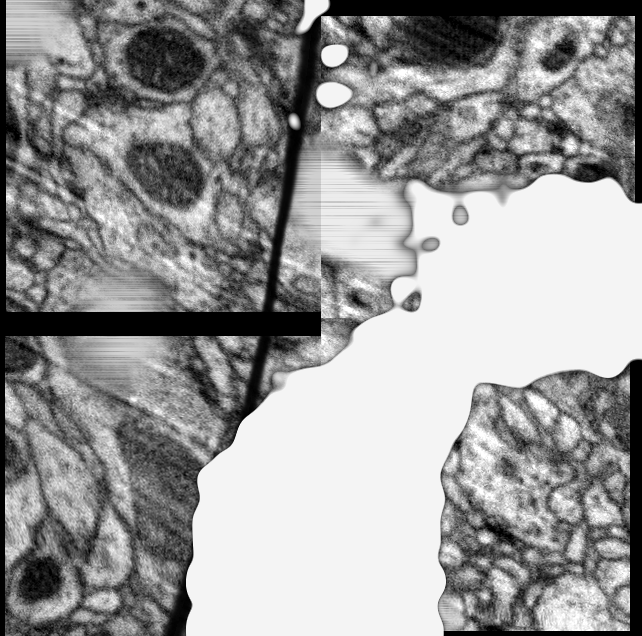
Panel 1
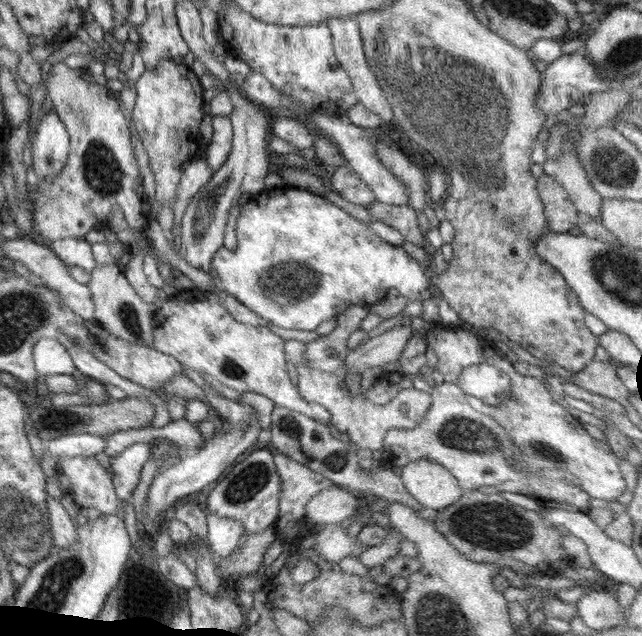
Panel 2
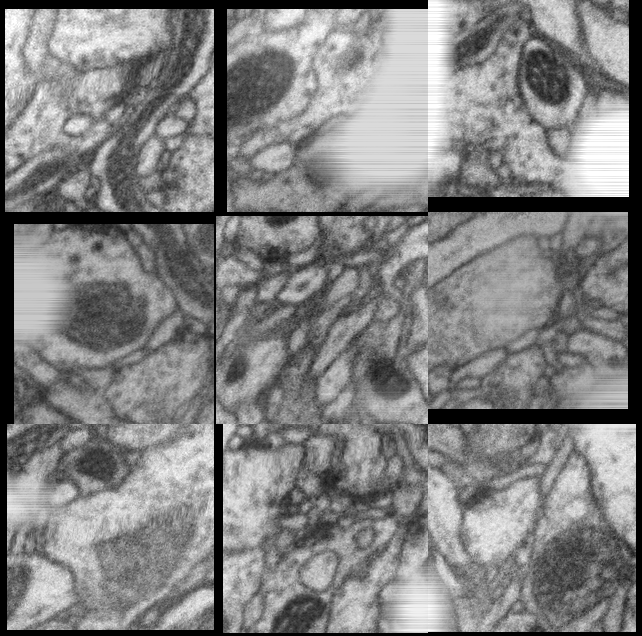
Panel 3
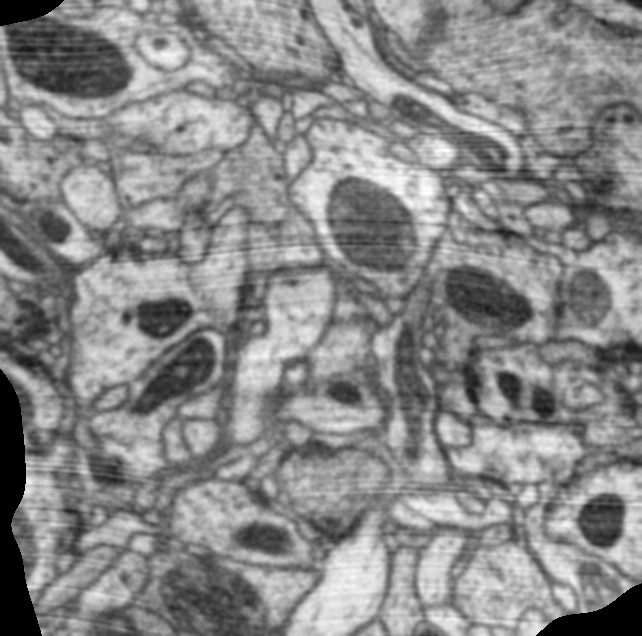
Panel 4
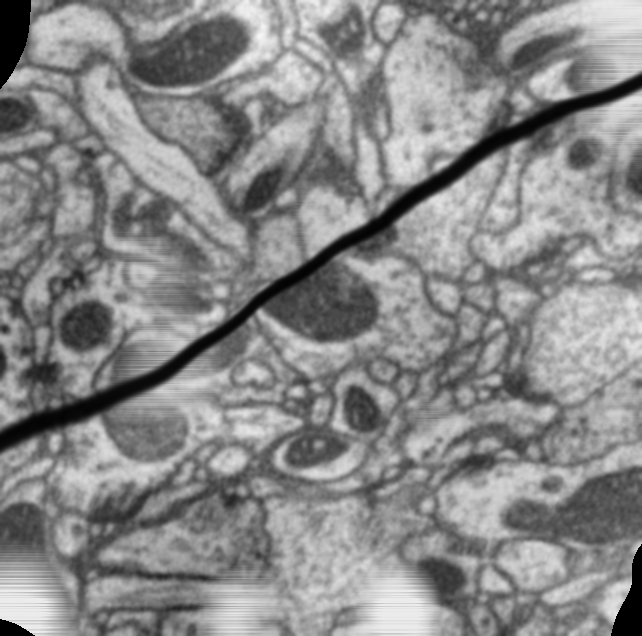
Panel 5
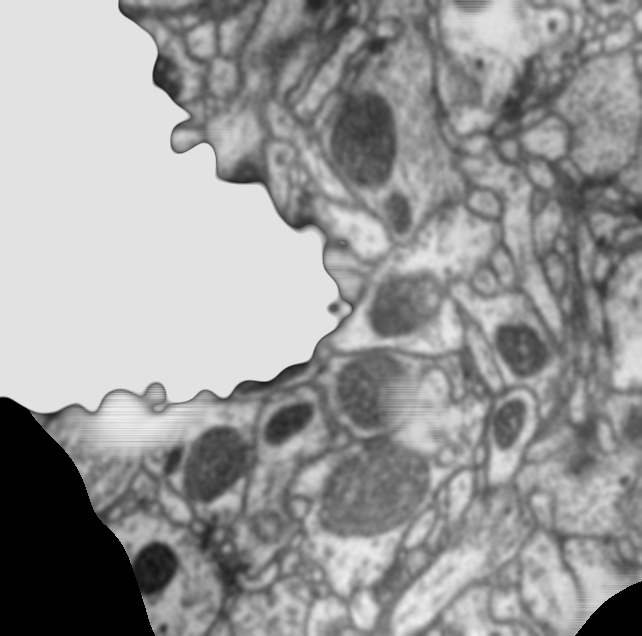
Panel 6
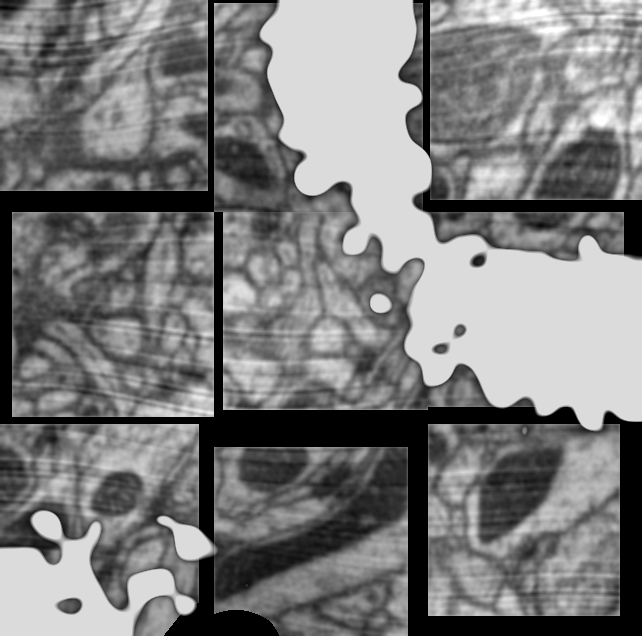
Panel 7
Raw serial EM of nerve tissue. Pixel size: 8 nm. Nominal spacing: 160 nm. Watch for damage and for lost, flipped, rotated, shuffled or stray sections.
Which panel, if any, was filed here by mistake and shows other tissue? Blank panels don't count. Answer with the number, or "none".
none

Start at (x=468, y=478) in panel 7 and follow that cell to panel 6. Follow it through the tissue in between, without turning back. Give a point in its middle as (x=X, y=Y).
(x=180, y=146)

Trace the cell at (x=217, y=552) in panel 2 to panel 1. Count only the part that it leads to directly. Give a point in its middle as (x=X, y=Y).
(x=351, y=125)

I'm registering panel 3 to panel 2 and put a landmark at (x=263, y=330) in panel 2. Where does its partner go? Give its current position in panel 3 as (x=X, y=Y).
(x=126, y=363)

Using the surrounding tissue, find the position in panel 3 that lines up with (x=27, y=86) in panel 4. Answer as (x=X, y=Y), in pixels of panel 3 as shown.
(x=251, y=147)

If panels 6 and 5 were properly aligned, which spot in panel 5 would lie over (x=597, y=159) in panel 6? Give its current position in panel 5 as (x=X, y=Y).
(x=560, y=367)

